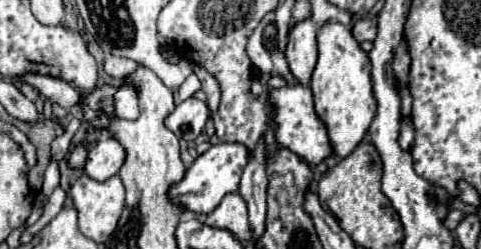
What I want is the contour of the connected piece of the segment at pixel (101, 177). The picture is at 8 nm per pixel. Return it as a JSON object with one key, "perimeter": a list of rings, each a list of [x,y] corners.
{"perimeter":[[[102,137],[90,151],[84,165],[84,173],[94,181],[106,181],[120,171],[124,163],[124,149],[112,137]]]}

